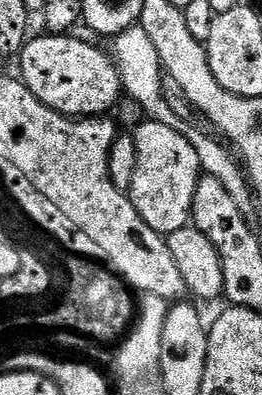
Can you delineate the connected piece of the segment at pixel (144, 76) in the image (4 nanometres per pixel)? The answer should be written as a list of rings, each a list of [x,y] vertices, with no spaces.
[[[140,23],[133,24],[127,30],[120,32],[118,36],[112,37],[111,44],[113,44],[113,48],[111,47],[111,59],[121,79],[124,95],[128,99],[139,102],[142,113],[148,119],[183,134],[183,138],[194,142],[200,141],[201,132],[196,128],[196,123],[193,120],[179,118],[175,111],[171,110],[169,105],[170,97],[167,93],[165,94],[165,84],[167,88],[165,69],[161,67],[159,53],[156,52],[155,45],[151,43],[147,30],[143,30]]]

